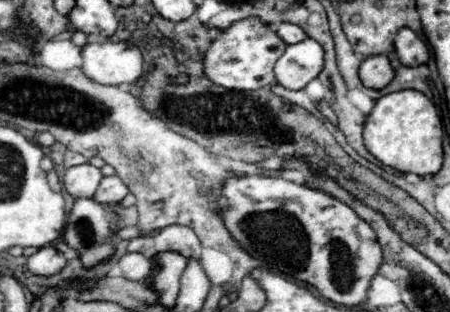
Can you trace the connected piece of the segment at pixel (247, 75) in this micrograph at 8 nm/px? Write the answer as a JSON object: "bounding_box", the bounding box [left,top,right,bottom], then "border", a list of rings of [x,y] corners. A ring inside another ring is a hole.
{"bounding_box":[205,17,285,91],"border":[[[249,17],[243,21],[233,23],[229,29],[221,33],[219,39],[211,43],[211,47],[205,53],[205,75],[225,87],[225,89],[235,89],[235,91],[251,91],[251,89],[261,89],[261,87],[271,87],[275,85],[275,75],[273,67],[285,51],[285,43],[277,37],[275,29],[267,23],[263,23],[257,17]]]}

